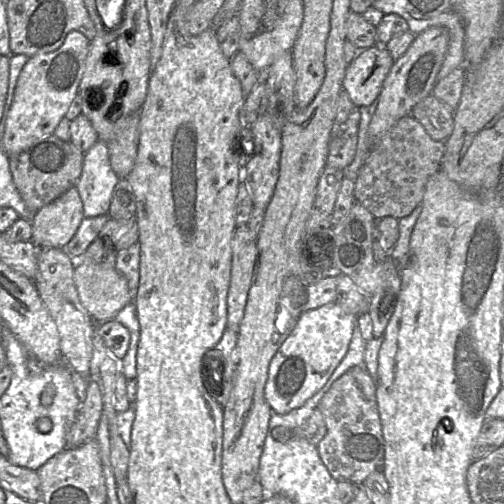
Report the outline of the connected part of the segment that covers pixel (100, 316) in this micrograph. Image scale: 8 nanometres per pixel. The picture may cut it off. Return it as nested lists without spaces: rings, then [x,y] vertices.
[[[79,259],[74,268],[74,281],[82,306],[95,323],[114,319],[119,311],[133,302],[127,279],[115,267],[98,264],[90,259]]]

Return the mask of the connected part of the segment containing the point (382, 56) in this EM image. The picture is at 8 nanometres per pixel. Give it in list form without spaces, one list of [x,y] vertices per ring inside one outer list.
[[[382,44],[359,51],[347,65],[343,90],[358,107],[375,105],[394,62]]]

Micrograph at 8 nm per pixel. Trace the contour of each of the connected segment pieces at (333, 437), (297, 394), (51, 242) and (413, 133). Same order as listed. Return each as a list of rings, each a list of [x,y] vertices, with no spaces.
[[[345,372],[333,383],[317,408],[326,424],[326,434],[317,448],[323,463],[335,480],[363,483],[373,471],[382,469],[385,441],[377,402],[365,397],[349,372]]]
[[[337,302],[301,313],[269,365],[264,393],[274,413],[287,414],[301,407],[326,384],[347,353],[356,324],[357,316],[345,312]]]
[[[75,186],[31,217],[31,242],[40,248],[65,248],[84,218],[83,204]]]
[[[413,116],[401,118],[382,135],[370,151],[355,180],[354,196],[376,220],[392,216],[400,219],[421,204],[428,179],[440,168],[445,142],[434,140]]]

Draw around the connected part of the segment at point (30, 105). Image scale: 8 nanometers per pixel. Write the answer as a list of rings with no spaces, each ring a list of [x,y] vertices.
[[[74,30],[67,34],[63,44],[57,50],[37,54],[28,59],[18,77],[13,101],[6,117],[2,146],[8,156],[16,155],[29,149],[41,139],[54,133],[56,127],[68,111],[73,99],[78,94],[89,44],[90,41],[85,35]]]

